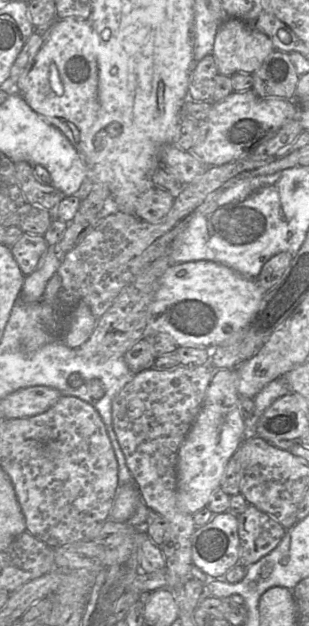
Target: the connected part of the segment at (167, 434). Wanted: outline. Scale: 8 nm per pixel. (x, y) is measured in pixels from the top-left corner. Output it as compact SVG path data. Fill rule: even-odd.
M178 365L172 369L146 369L135 374L134 378L115 397L112 404L114 431L141 500L149 510L157 512L167 522L167 531L161 546L167 575L177 576L183 585L191 577L191 541L196 527L193 515L182 512L177 506L177 454L202 407L213 371L209 365Z

